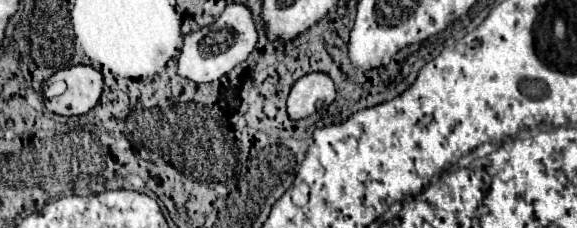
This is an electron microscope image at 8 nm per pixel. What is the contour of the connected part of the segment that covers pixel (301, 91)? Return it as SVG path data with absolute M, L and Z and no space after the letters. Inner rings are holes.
M320 72L306 74L292 86L288 94L286 112L290 120L300 120L332 104L334 98L336 98L334 82L326 74L320 74Z

